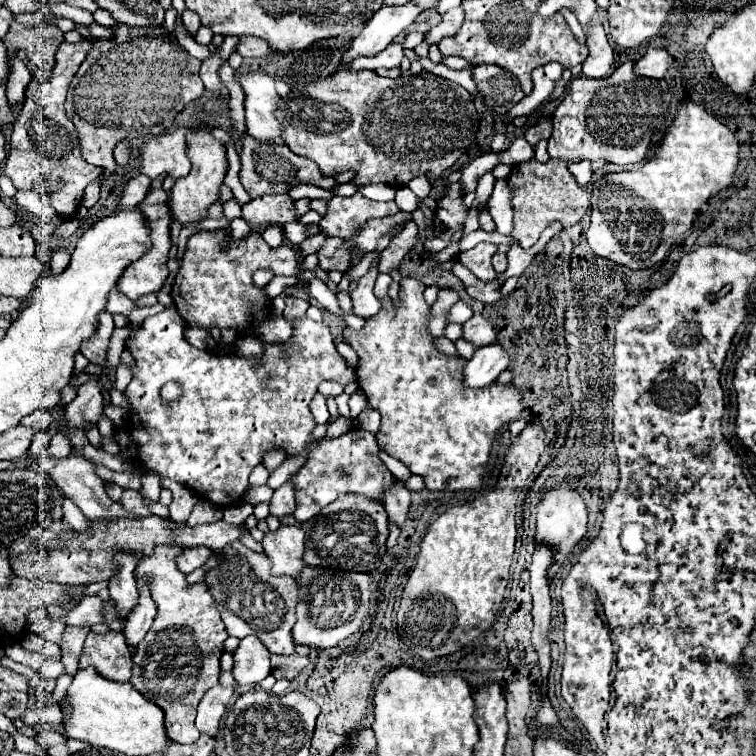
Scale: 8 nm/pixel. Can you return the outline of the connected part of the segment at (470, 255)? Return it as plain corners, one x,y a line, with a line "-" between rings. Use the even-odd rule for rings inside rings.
480,243
470,251
464,251
458,255
458,261
462,265
466,265
478,279
482,281
490,281
496,277
496,271
492,269
492,255
496,253
496,245
488,245
488,243

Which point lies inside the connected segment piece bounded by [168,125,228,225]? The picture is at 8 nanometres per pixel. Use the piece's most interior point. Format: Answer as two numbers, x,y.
190,198

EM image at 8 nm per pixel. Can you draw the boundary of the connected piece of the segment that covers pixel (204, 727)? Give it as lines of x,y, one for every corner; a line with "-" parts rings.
216,685
210,691
206,691
206,695
202,697
200,705
198,705
198,717
196,717
196,727
202,733
208,735
218,735
220,729
220,719
226,713
226,707
232,699
232,695
236,693
238,685
234,687
222,687

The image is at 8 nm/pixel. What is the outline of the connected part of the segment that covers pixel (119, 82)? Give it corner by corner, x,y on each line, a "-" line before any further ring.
116,25
114,39
110,41
94,41
86,61
80,65
74,81
70,83
68,97
66,97
66,115
78,129
82,155
88,163
94,163
106,169
100,177
100,183
106,183
110,175
116,171
114,161
108,161
112,149
122,139
138,139
138,137
154,137
164,133
172,123
174,117
192,101
200,99
204,93
204,83
198,75
200,61
194,59
188,51
184,51
174,33
168,33
164,27
140,27
132,29
126,25

